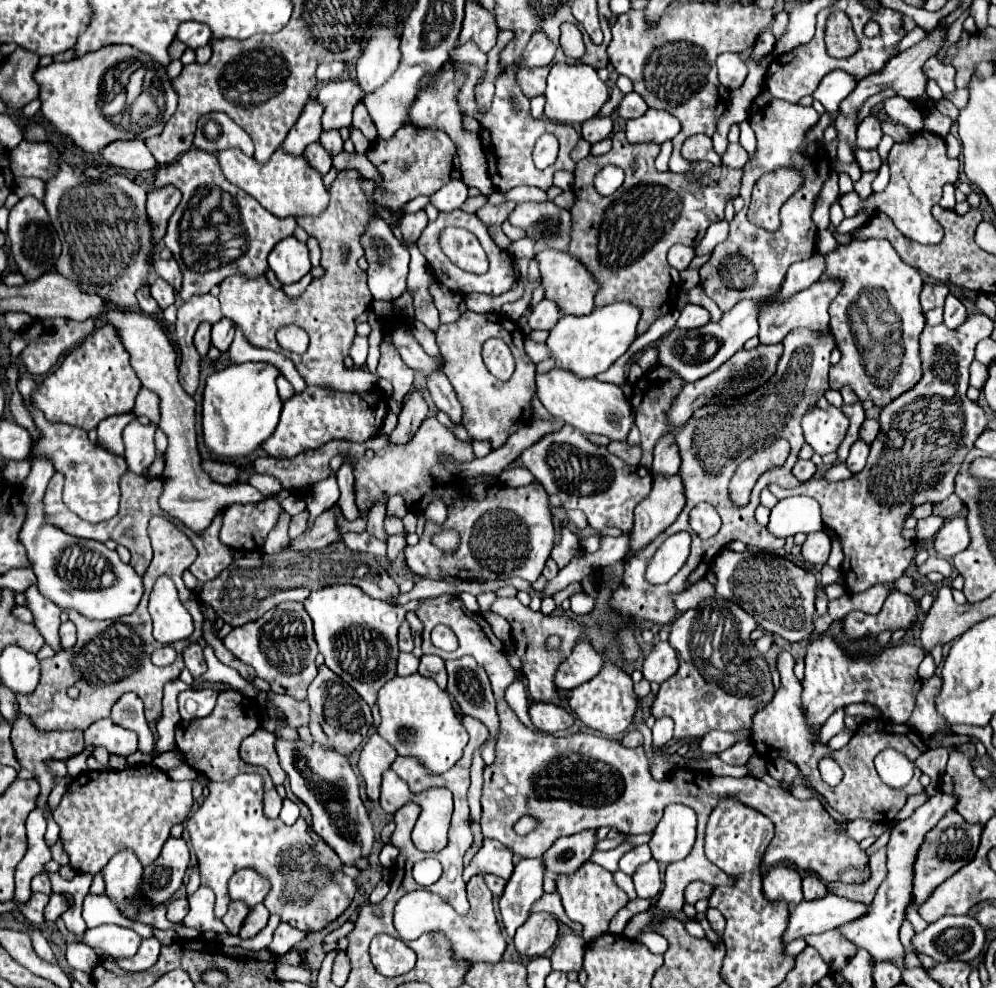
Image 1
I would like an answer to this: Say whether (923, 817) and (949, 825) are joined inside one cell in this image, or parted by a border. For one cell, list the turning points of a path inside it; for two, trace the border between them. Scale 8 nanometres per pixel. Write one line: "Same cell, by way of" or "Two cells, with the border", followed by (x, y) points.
Two cells, with the border (911, 897), (913, 865), (915, 865), (920, 846), (925, 842), (926, 834), (936, 826), (944, 817), (944, 814), (955, 809)

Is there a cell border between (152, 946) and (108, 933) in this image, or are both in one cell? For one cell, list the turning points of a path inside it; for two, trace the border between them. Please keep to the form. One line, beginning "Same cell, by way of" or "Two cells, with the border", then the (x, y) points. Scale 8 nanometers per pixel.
Two cells, with the border (117, 959), (126, 959), (135, 956), (137, 954), (137, 951), (139, 950), (141, 941), (143, 939)

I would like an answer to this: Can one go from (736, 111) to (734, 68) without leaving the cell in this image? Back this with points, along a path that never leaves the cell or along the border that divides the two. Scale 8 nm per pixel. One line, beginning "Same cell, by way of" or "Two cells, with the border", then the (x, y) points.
Two cells, with the border (729, 93), (740, 88), (740, 86), (742, 86), (742, 84), (744, 83), (745, 77), (748, 75), (748, 69), (745, 63), (745, 58)

